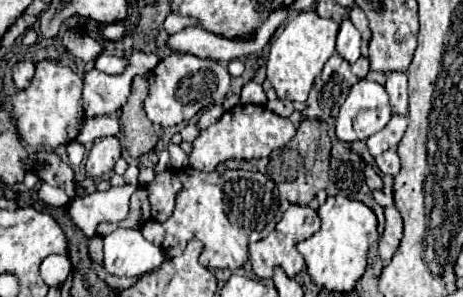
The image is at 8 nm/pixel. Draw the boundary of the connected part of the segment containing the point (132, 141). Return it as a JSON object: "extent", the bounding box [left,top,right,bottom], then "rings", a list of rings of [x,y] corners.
{"extent":[119,77,159,159],"rings":[[[145,77],[133,79],[131,95],[129,95],[127,103],[123,105],[123,113],[119,117],[121,129],[125,133],[129,155],[133,159],[155,149],[155,145],[159,141],[159,135],[157,135],[153,123],[147,119],[147,115],[143,111],[143,101],[147,97],[147,85],[149,83]]]}

